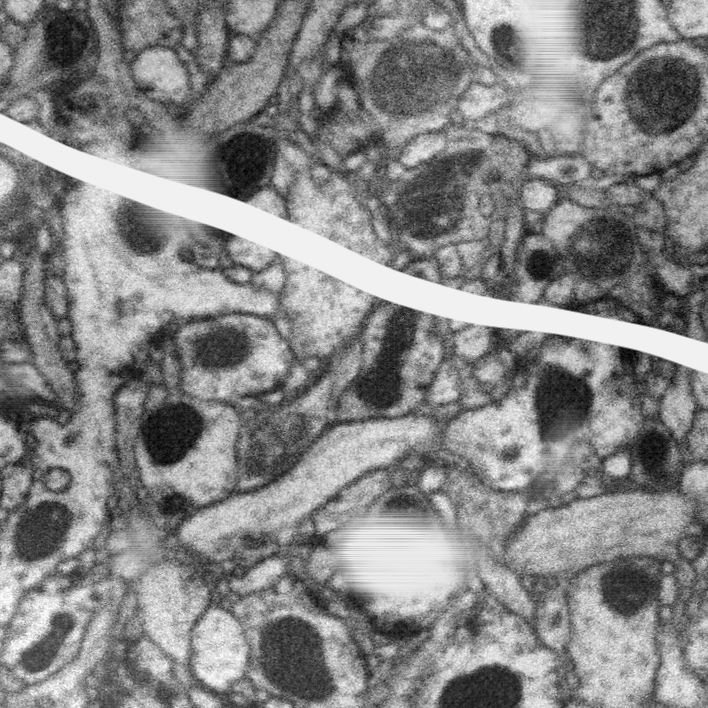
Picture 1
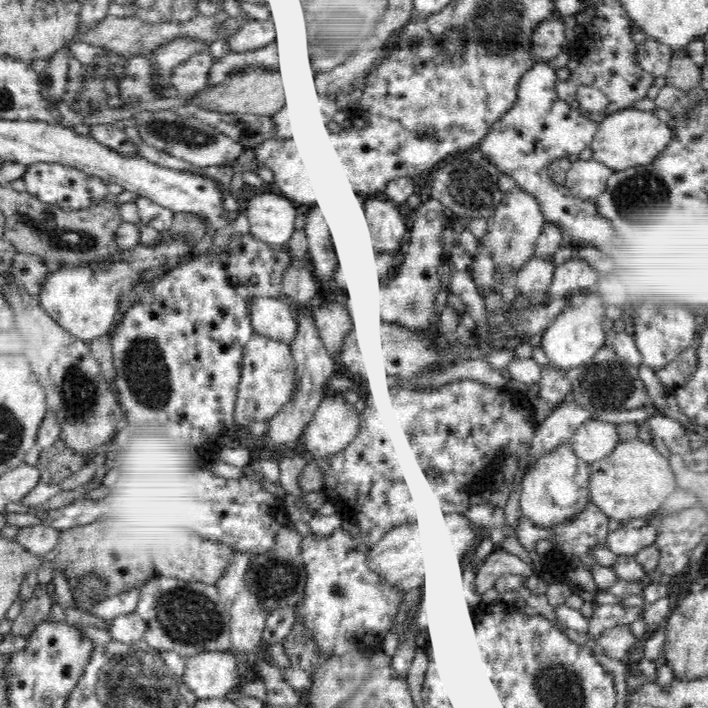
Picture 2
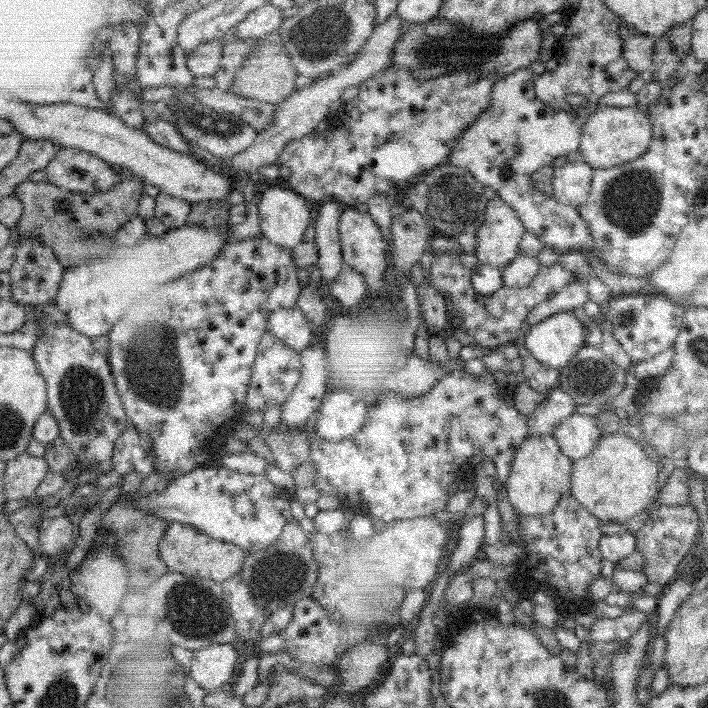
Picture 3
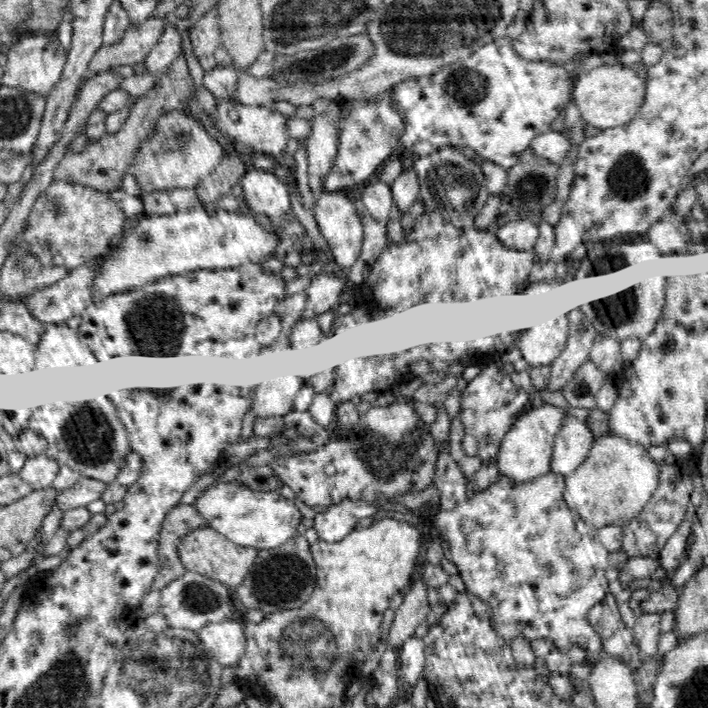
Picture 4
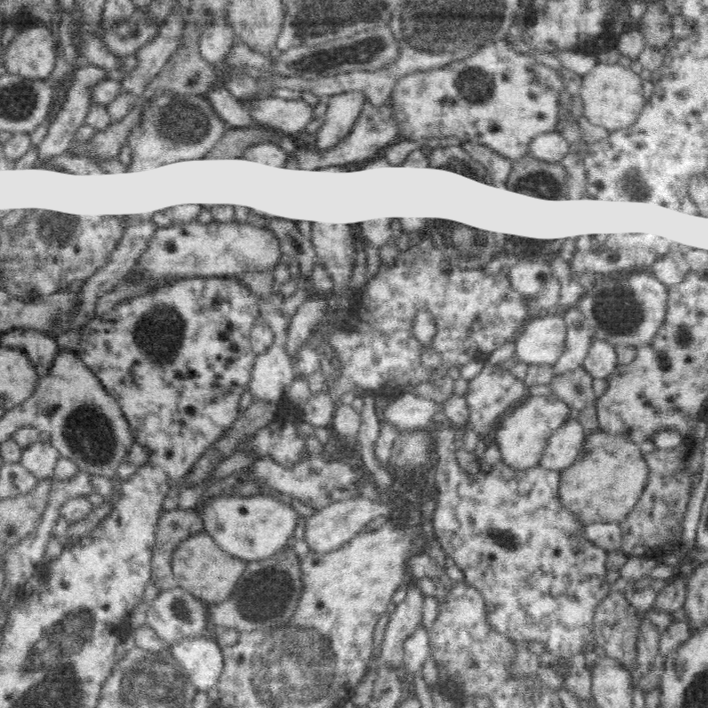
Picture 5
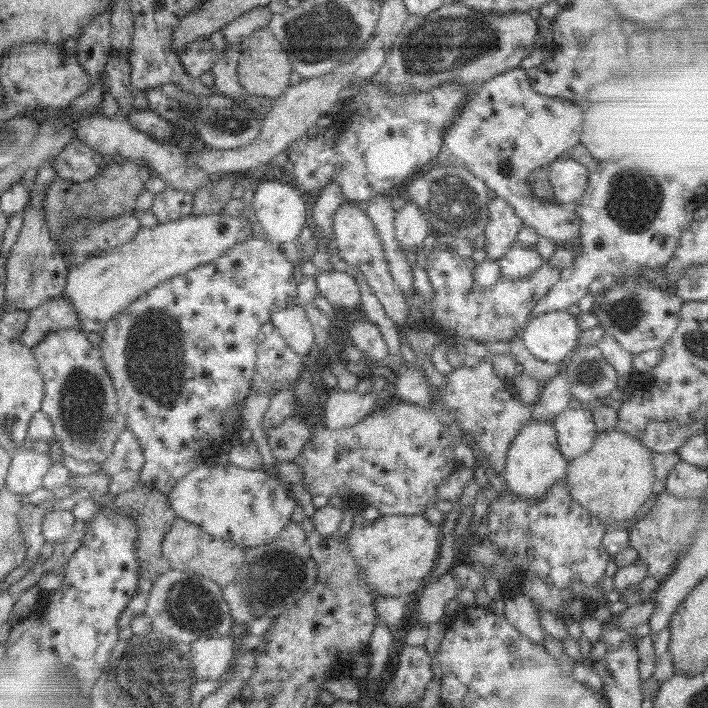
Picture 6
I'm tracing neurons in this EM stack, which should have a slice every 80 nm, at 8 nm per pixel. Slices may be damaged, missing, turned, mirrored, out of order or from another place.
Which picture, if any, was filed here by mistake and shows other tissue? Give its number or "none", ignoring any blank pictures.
1

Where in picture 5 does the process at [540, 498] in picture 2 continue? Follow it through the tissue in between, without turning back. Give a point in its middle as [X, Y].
[523, 440]

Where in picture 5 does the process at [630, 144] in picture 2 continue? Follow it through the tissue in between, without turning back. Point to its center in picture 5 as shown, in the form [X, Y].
[612, 99]

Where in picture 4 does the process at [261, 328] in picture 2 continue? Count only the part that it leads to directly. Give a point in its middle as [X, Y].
[304, 336]

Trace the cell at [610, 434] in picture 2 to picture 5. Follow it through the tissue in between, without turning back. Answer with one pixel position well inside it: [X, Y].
[566, 446]

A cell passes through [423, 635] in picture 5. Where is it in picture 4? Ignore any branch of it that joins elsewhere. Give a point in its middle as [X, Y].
[413, 659]

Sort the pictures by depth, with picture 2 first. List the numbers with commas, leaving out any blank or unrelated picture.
2, 3, 6, 4, 5

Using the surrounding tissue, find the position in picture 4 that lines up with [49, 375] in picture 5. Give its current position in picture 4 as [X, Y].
[43, 352]

